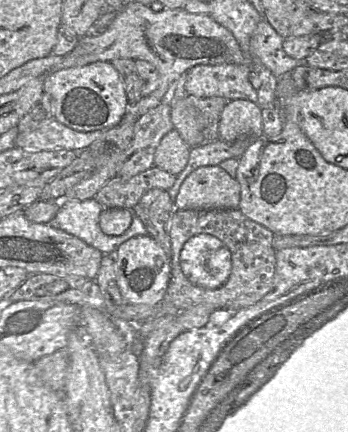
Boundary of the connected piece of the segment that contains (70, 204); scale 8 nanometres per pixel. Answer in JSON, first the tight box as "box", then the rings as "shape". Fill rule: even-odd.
{"box":[48,198,148,254],"shape":[[[95,198],[86,200],[63,199],[55,217],[48,223],[73,235],[103,254],[113,254],[128,239],[148,234],[145,225],[132,211],[129,228],[120,235],[107,235],[100,226],[100,214],[107,207]]]}

